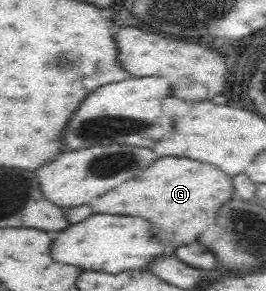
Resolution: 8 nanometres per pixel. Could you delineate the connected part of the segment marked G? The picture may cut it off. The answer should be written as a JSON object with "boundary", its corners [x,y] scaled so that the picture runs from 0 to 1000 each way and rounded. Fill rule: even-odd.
{"boundary":[[[617,540],[571,560],[534,601],[451,629],[398,670],[331,698],[353,732],[496,739],[571,766],[579,808],[602,835],[677,849],[729,828],[812,746],[820,711],[872,677],[865,615],[812,574],[722,546]]]}

